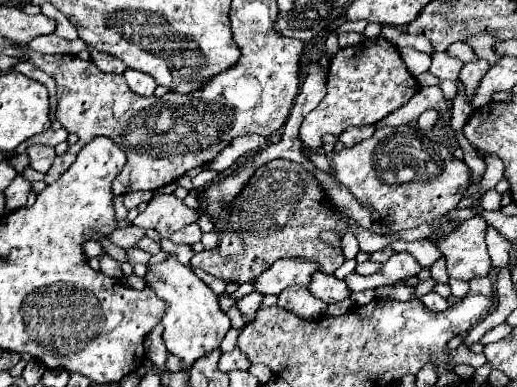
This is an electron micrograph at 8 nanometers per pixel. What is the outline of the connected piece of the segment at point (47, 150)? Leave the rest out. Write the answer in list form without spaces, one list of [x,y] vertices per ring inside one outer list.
[[[29,146],[27,154],[31,158],[31,168],[37,172],[47,172],[55,160],[55,150],[51,146]]]

